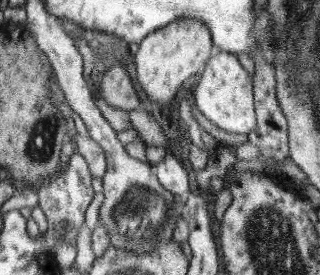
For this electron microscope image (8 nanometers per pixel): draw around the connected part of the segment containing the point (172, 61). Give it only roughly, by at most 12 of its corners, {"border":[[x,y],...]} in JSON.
{"border":[[178,18],[149,34],[134,54],[153,103],[202,71],[211,32]]}

